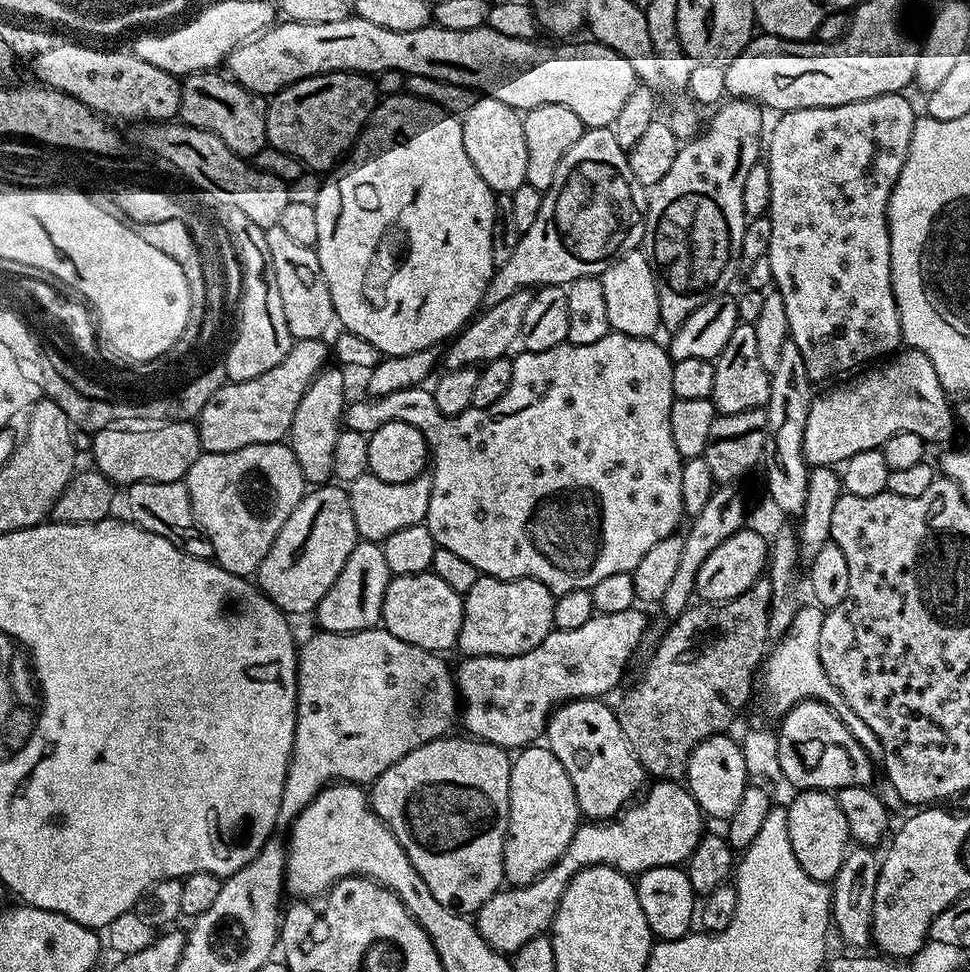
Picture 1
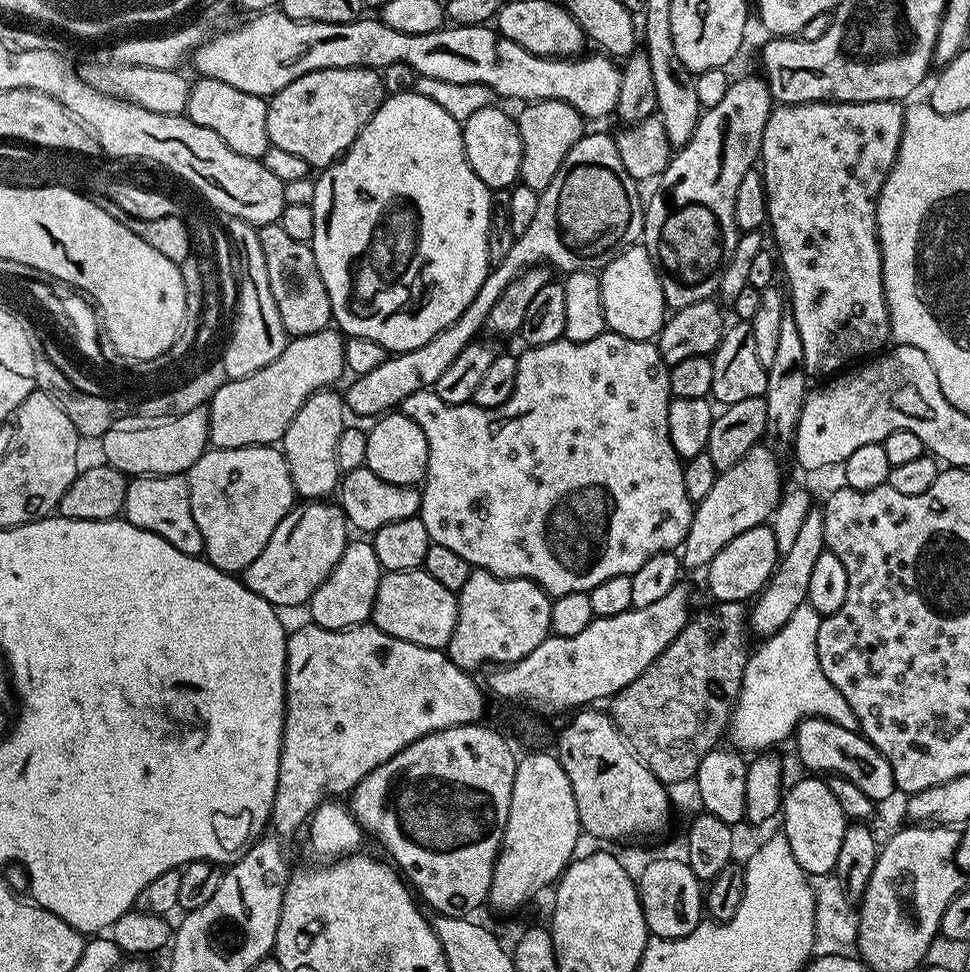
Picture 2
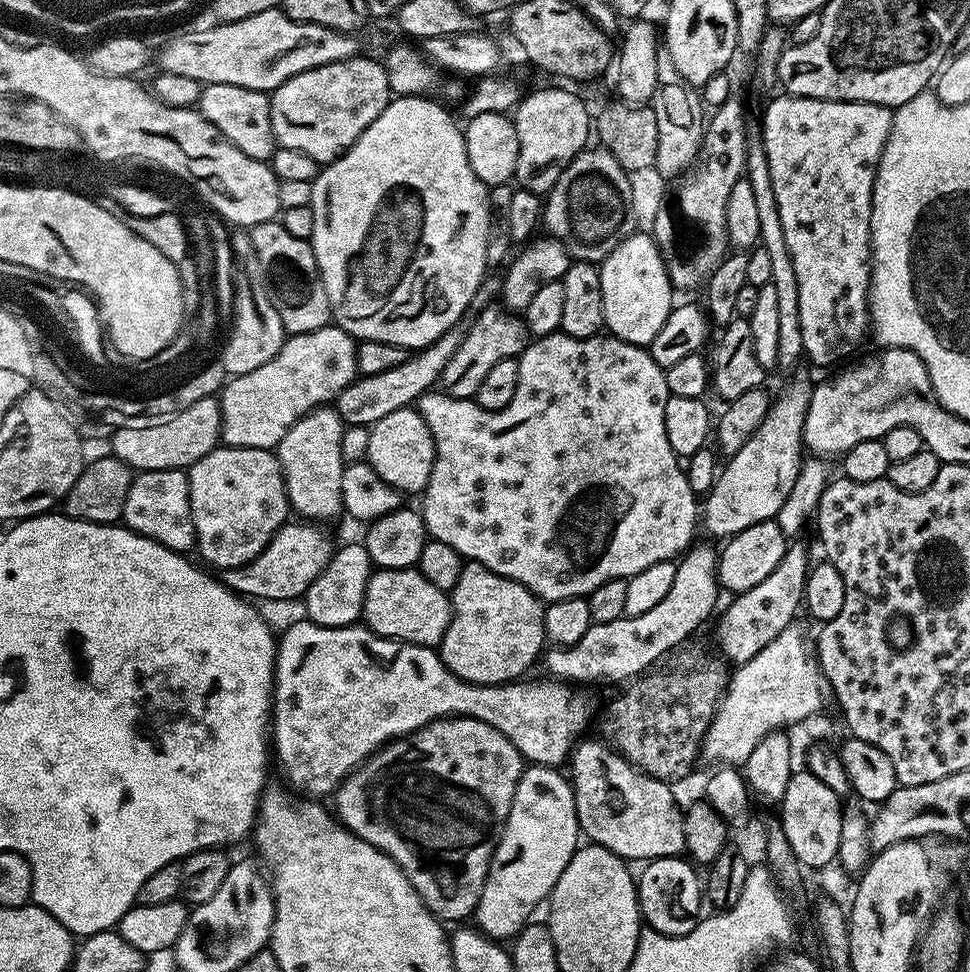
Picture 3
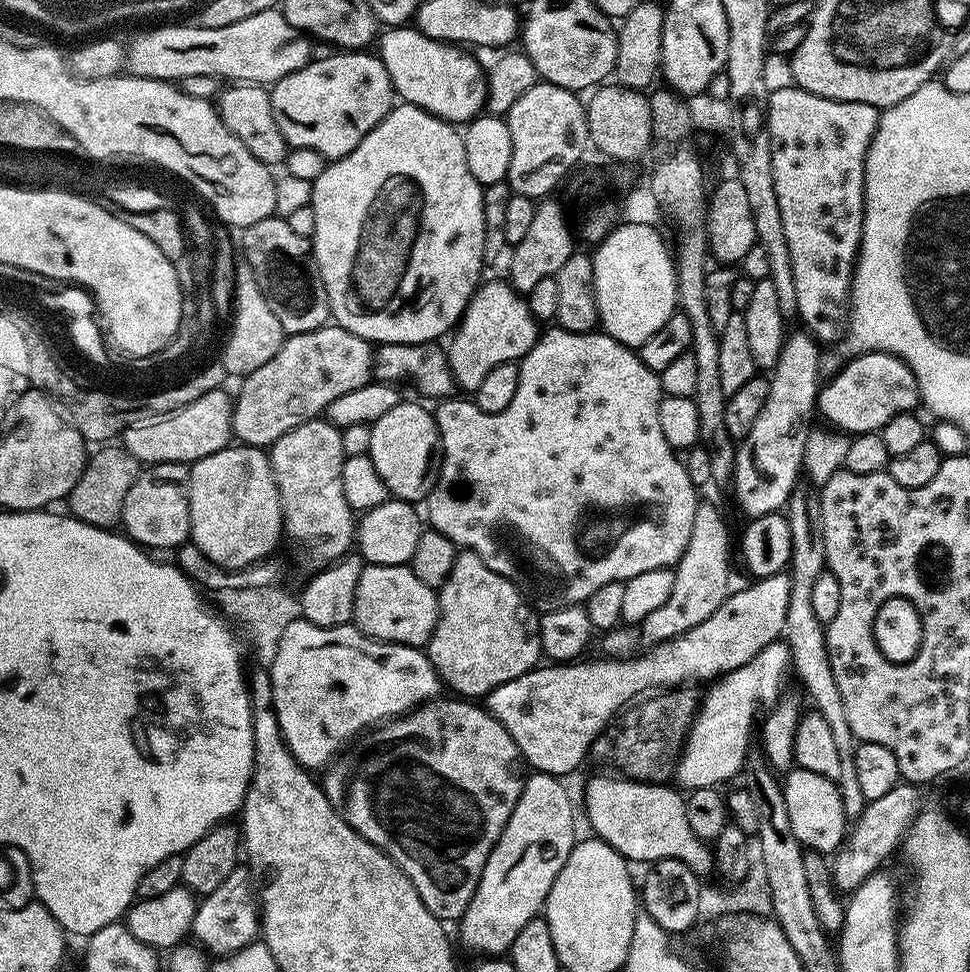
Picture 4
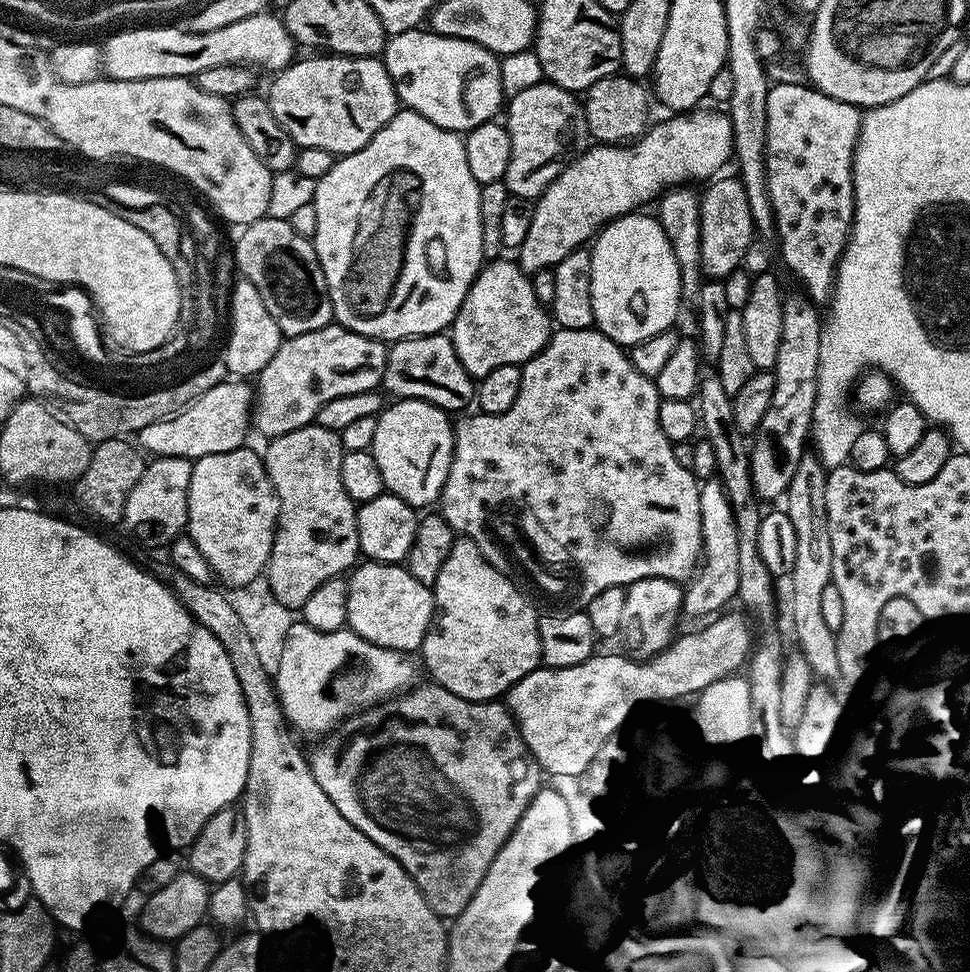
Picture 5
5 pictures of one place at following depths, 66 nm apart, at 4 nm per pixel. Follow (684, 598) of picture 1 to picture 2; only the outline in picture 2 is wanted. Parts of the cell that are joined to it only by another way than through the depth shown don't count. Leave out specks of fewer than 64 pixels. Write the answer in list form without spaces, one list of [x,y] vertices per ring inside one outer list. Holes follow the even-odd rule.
[[[754,447],[750,454],[746,454],[746,458],[742,458],[742,462],[734,462],[730,470],[717,475],[714,486],[710,486],[710,494],[699,500],[692,513],[690,530],[682,545],[682,564],[685,569],[707,569],[714,554],[718,554],[726,542],[771,517],[782,495],[780,464],[775,455],[777,453],[771,447]]]

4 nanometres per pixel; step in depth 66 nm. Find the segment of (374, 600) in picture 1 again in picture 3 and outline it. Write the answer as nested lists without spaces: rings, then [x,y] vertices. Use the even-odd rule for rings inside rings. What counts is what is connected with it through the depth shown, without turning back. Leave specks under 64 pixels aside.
[[[363,543],[344,544],[333,551],[330,562],[310,582],[304,591],[302,605],[303,615],[318,626],[327,628],[346,628],[355,625],[364,615],[364,599],[366,598],[366,584],[370,582],[374,565],[370,554],[365,550]]]

